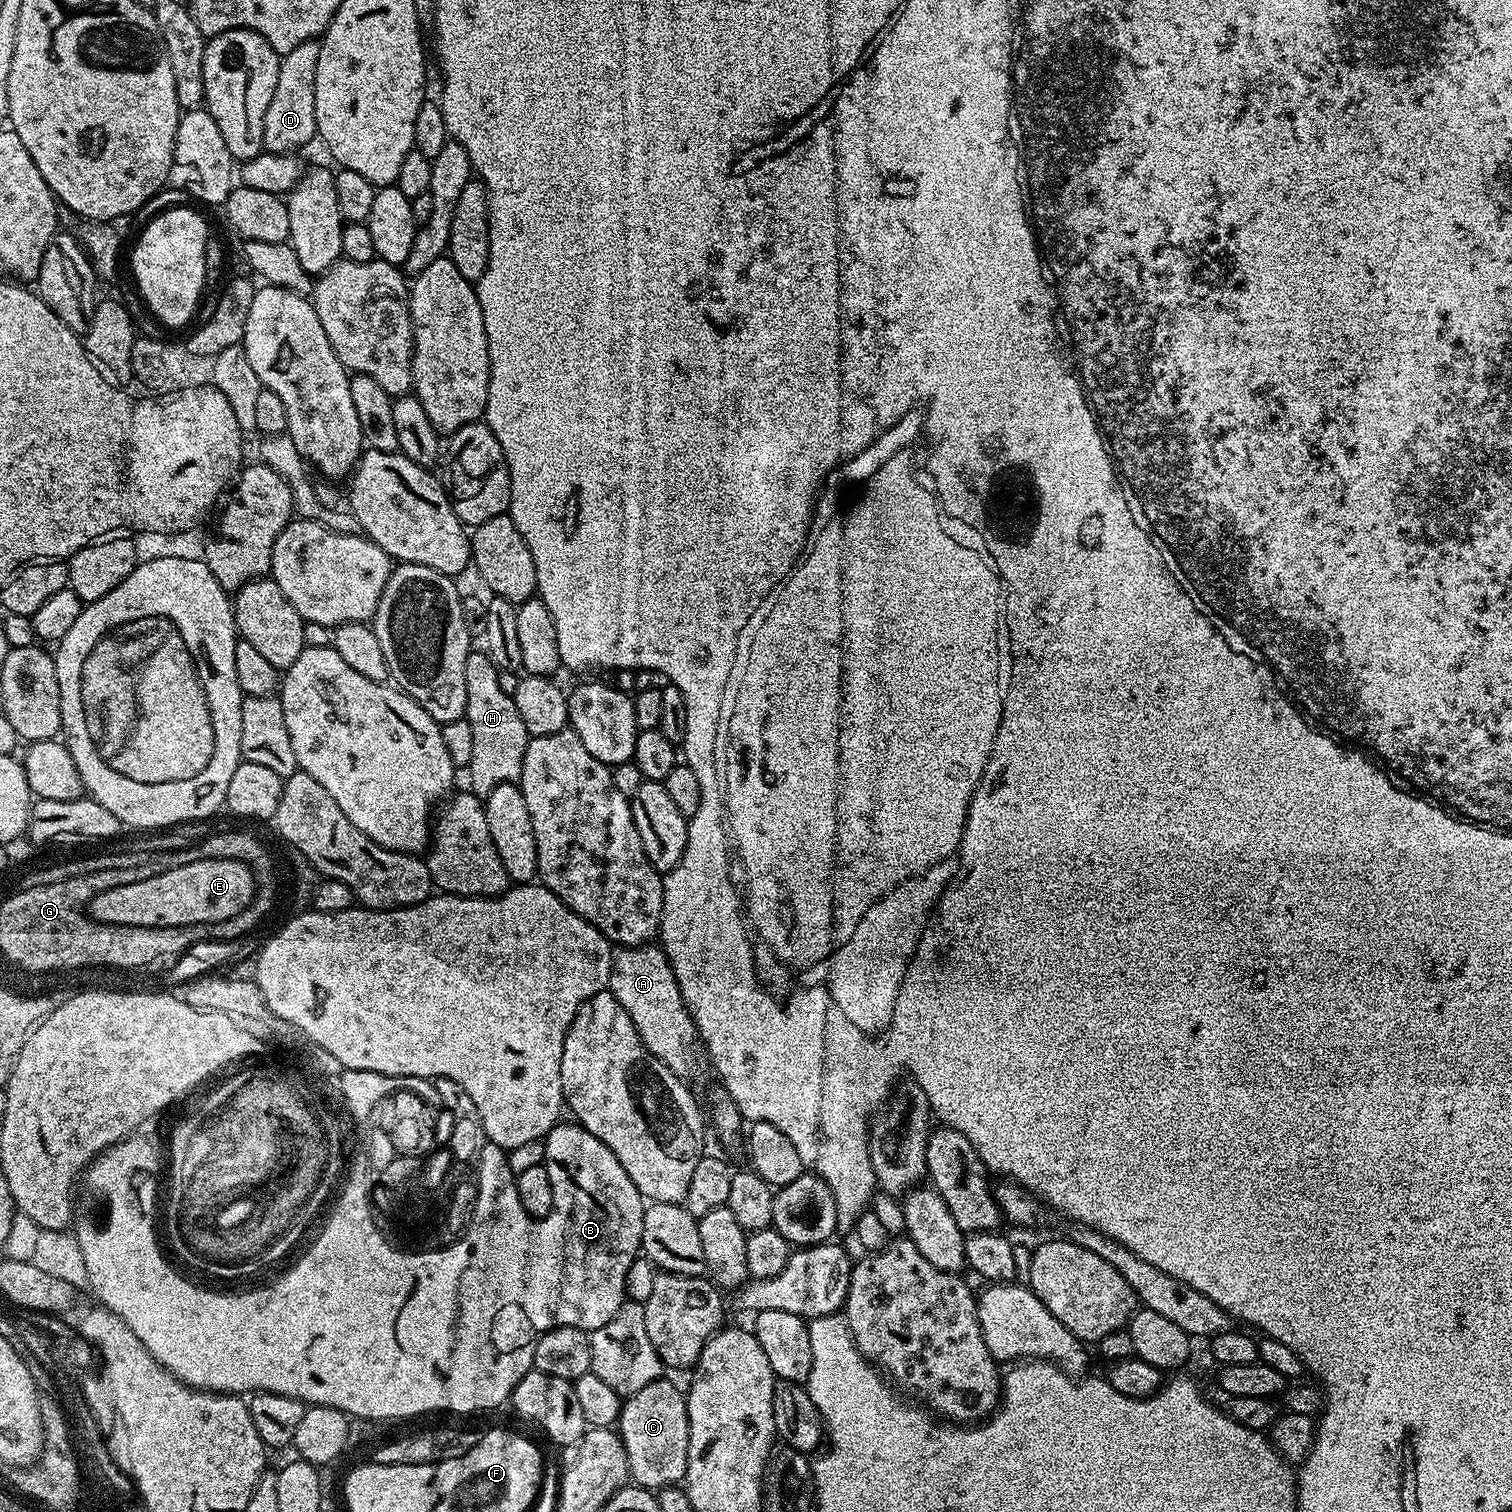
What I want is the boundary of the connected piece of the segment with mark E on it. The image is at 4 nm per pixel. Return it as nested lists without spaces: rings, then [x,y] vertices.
[[[198,860],[179,865],[177,869],[168,869],[156,877],[100,892],[89,901],[86,911],[99,924],[135,928],[187,928],[193,924],[217,924],[246,910],[256,896],[256,885],[251,867],[241,860]]]

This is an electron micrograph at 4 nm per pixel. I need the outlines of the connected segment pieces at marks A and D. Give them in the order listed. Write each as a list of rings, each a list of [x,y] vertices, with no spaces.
[[[617,947],[612,957],[608,988],[614,998],[618,998],[626,1014],[630,1014],[630,1022],[634,1022],[634,1030],[638,1030],[646,1050],[650,1050],[650,1054],[662,1061],[674,1075],[687,1077],[687,1072],[692,1068],[692,1047],[698,1044],[696,1026],[687,1012],[682,991],[678,990],[674,970],[670,970],[663,948]]]
[[[307,40],[281,57],[277,86],[270,98],[263,122],[263,146],[267,153],[287,154],[299,151],[298,148],[315,139],[316,111],[314,110],[314,86],[316,85],[318,54],[320,44]]]

